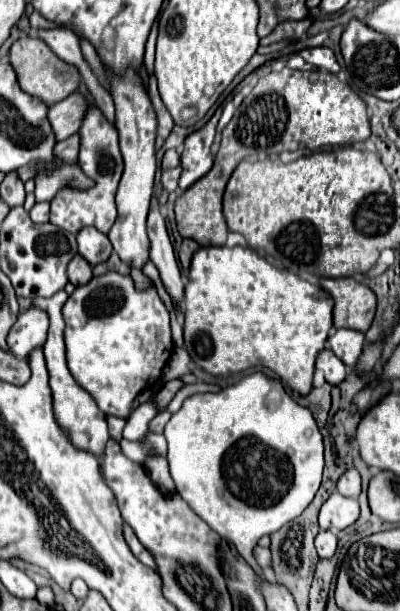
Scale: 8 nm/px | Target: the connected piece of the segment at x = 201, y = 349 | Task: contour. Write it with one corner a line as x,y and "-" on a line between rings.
202,246
194,256
192,256
192,264
190,264
190,274
188,274
188,284
184,288
184,348
188,350
190,358
204,368
206,372
214,374
214,376
228,376
228,374
238,374
242,370
248,370
252,366
262,364
264,368
270,368
272,372
276,372
290,388
298,390
302,396
306,396
312,388
312,374
314,374
314,362
318,352
324,348
324,342
328,338
328,332
332,328
332,298
318,286
298,278
294,272
290,270
280,270
272,264
268,264
262,256
258,256
254,250
250,248
242,248
242,246

